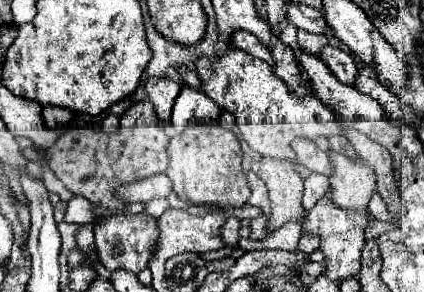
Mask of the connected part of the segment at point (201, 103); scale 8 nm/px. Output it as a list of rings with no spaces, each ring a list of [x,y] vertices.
[[[185,84],[173,104],[171,126],[173,130],[181,132],[193,120],[205,120],[205,118],[217,120],[219,114],[221,114],[221,108],[213,100],[209,100],[201,90]]]

